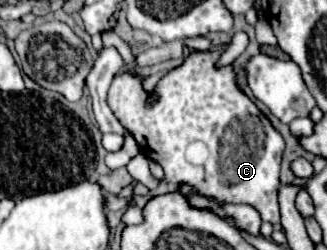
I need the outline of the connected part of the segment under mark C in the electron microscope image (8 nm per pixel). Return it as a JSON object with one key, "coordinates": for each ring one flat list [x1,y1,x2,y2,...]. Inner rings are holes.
{"coordinates":[[225,44,187,54,151,92,143,88,141,76,121,72,109,86,107,104,133,134,139,150,165,170,163,184,151,190,149,196,173,192,177,184,187,182,203,196,219,202,251,204,259,210,262,221,279,224,277,188,281,186,279,166,285,140,239,88,233,66,215,66,223,52]]}

